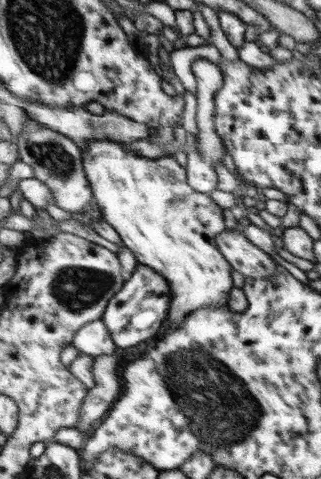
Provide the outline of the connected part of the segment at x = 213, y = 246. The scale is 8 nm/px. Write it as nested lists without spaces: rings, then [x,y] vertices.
[[[118,139],[94,140],[88,150],[83,150],[84,161],[93,185],[97,208],[123,237],[123,245],[136,256],[138,264],[146,263],[159,271],[174,289],[168,327],[181,326],[188,316],[206,306],[228,306],[231,282],[231,265],[217,249],[216,236],[225,229],[223,209],[209,194],[194,190],[187,167],[179,164],[172,155],[151,159],[129,151],[128,143]]]

